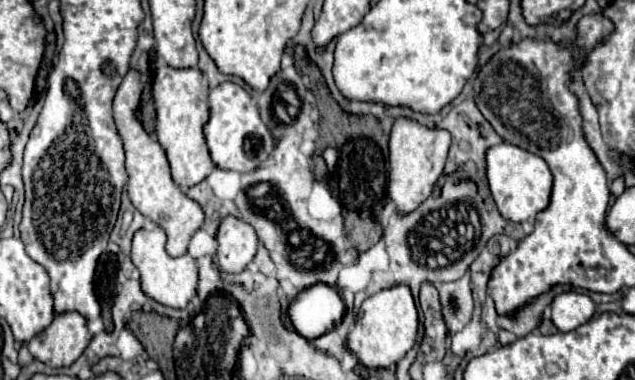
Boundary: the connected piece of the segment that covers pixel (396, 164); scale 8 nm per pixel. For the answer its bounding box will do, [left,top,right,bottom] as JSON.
[387,119,451,215]

